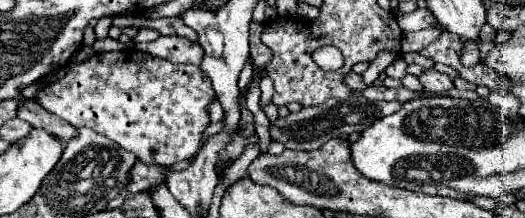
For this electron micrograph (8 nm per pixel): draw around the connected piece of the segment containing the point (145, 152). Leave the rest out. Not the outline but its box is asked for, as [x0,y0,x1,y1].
[34,50,214,166]

